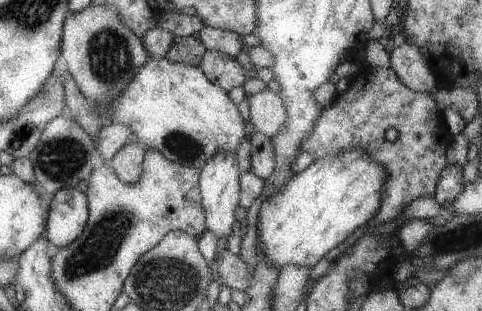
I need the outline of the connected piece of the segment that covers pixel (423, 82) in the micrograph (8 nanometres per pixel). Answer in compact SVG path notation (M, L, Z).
M405 42L393 47L388 56L390 68L396 73L398 80L410 90L427 94L438 86L436 77L428 68L427 60L417 48Z

